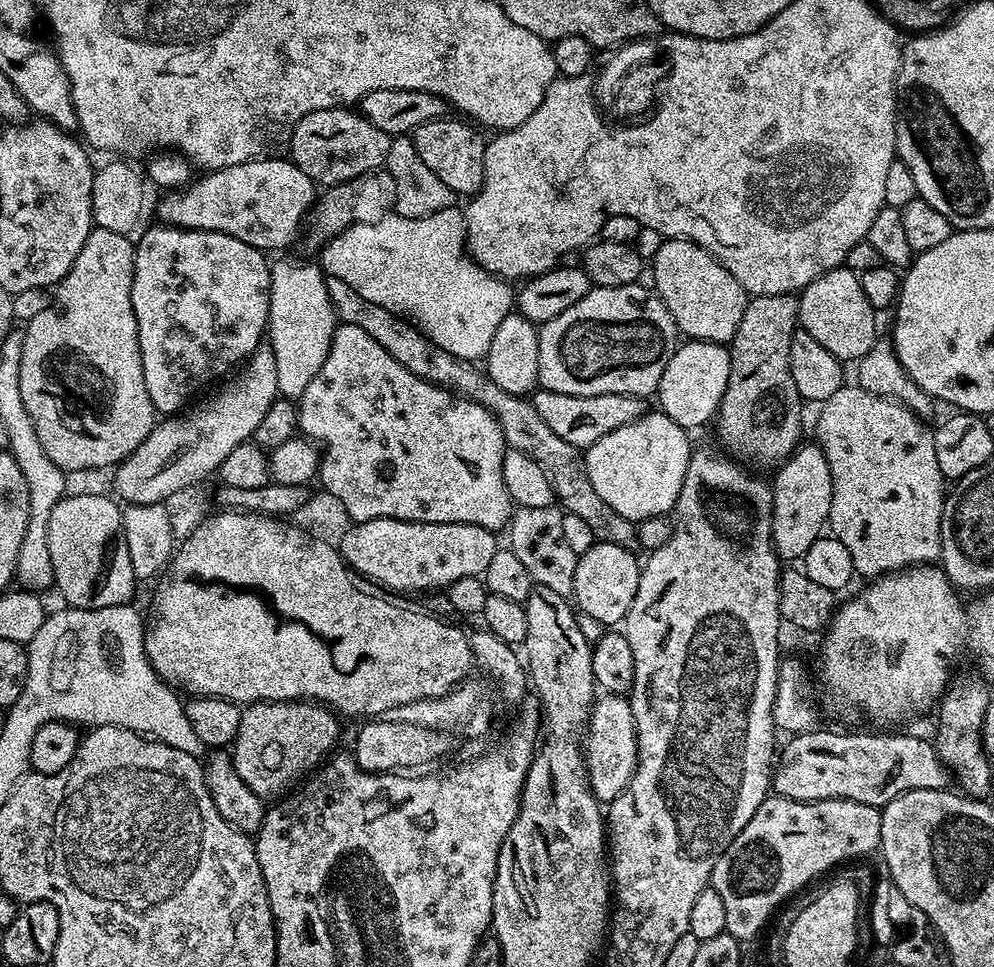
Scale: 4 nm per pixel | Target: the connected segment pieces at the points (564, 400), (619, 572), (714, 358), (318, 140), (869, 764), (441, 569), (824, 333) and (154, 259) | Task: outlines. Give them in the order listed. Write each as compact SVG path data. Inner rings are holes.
M540 388L531 393L530 399L534 410L538 410L542 422L558 434L558 438L570 442L570 446L587 450L598 442L598 438L606 438L618 426L630 426L646 411L645 401L639 396L630 394L594 394L593 396L575 396L574 394L558 394L554 390Z
M592 544L590 550L579 557L574 571L572 596L575 607L583 615L596 618L605 626L619 625L630 610L630 602L634 602L634 594L638 594L642 564L639 559L636 561L636 554L633 549L622 546Z
M688 340L677 347L676 353L662 370L658 397L659 411L664 412L678 426L686 430L700 428L711 421L720 410L720 399L730 378L730 351L725 345L705 340Z
M351 107L314 110L294 130L290 159L313 184L331 186L383 169L392 139Z
M813 730L793 735L789 739L792 741L785 748L783 745L779 749L778 767L770 780L775 795L785 796L798 802L849 800L883 809L884 805L904 792L949 787L949 769L940 761L931 739L923 740L920 736L875 736L872 732L848 732L845 736L839 736L836 732L820 731Z
M361 520L353 523L342 538L338 551L353 573L365 576L376 584L385 584L396 592L424 592L427 588L447 590L458 578L483 577L490 558L494 558L498 547L497 533L473 524L423 524L409 520Z
M847 266L832 268L822 273L817 280L810 282L799 293L800 318L799 327L810 338L826 346L841 362L859 362L878 341L876 335L877 309L866 302L859 275Z
M155 227L146 229L140 241L137 239L134 244L132 305L138 322L142 378L146 378L150 402L154 402L157 413L176 414L193 399L192 391L199 384L208 384L219 376L227 377L247 361L254 349L260 347L268 326L272 270L269 257L264 257L267 255L261 249L238 242L238 238L230 238L230 234Z

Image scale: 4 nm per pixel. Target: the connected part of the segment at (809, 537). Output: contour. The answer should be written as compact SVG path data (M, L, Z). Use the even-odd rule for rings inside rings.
M815 442L801 443L800 447L775 469L776 480L771 481L772 486L772 539L776 542L776 551L781 561L803 561L806 550L814 546L814 542L820 539L825 531L828 515L830 514L830 502L832 501L832 475L830 466L826 462L824 452Z

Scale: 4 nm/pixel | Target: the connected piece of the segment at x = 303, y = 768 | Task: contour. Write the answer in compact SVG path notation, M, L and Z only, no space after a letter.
M261 700L258 704L247 705L242 711L241 726L238 728L232 748L235 770L246 786L259 798L263 800L279 799L331 755L333 751L331 748L337 747L341 727L337 713L323 704L311 700Z

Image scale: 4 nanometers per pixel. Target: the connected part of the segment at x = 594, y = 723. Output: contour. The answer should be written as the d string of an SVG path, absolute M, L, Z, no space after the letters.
M604 694L597 699L592 706L592 717L588 720L586 739L582 747L584 762L588 766L588 780L592 784L592 792L596 795L596 799L601 802L611 802L614 798L618 798L618 794L622 794L622 790L632 781L632 775L636 773L636 755L638 754L634 714L631 703L625 697Z

